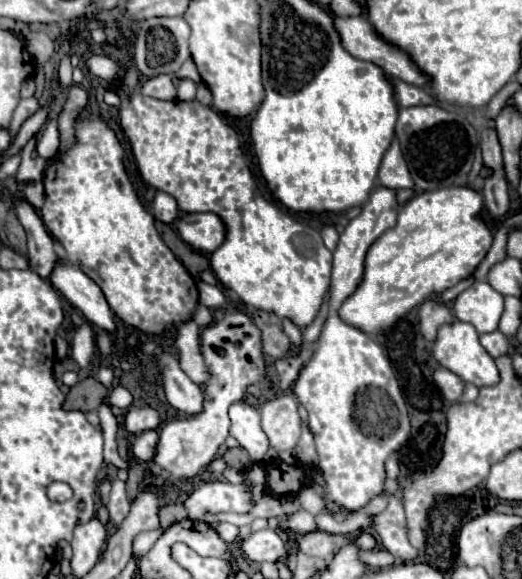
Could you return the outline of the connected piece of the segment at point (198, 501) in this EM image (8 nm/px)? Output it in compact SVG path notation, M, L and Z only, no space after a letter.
M243 480L239 484L207 482L185 500L185 508L189 510L191 520L203 520L205 512L247 514L253 506L255 500L251 480Z

